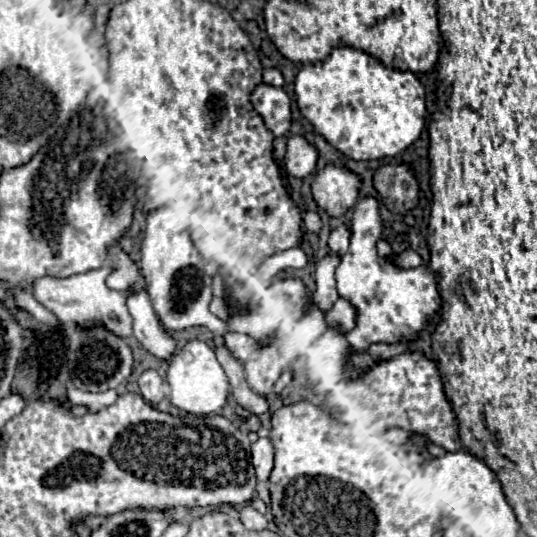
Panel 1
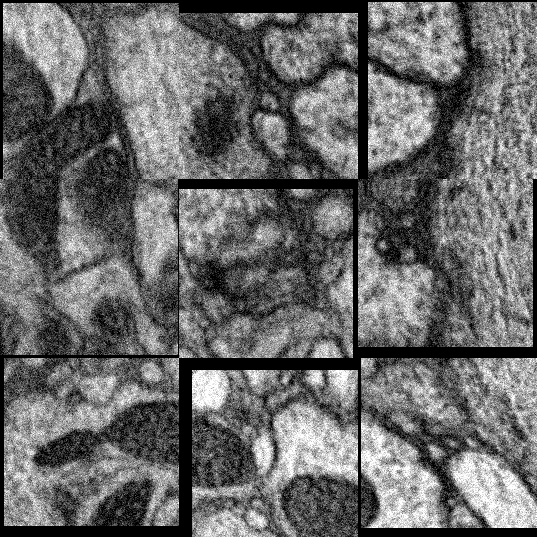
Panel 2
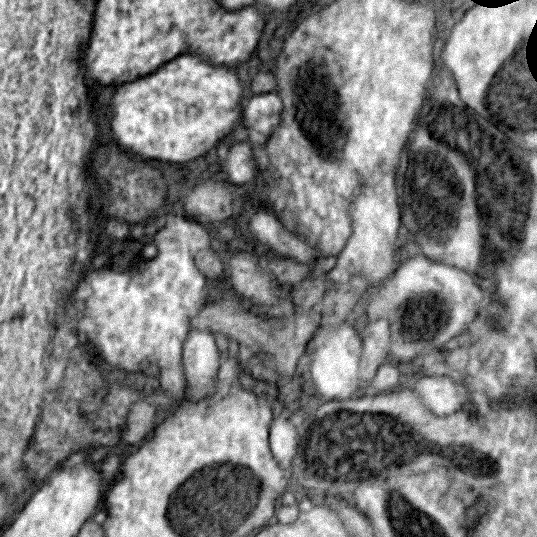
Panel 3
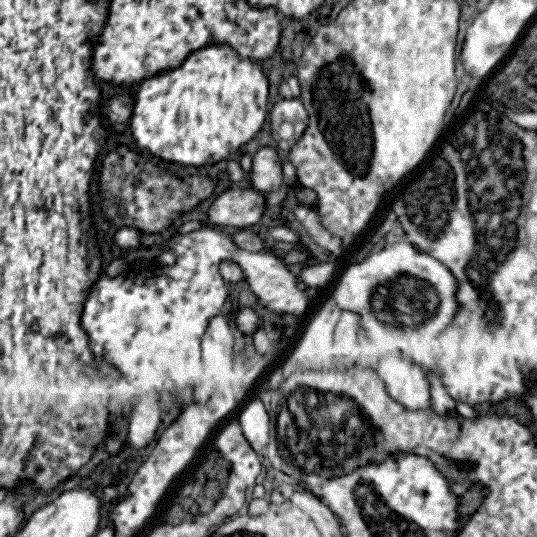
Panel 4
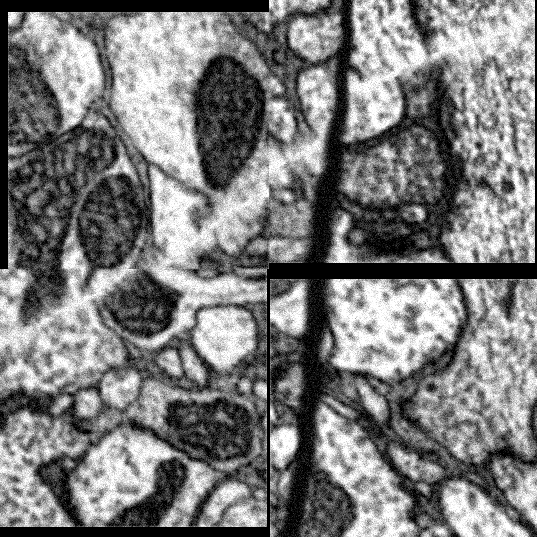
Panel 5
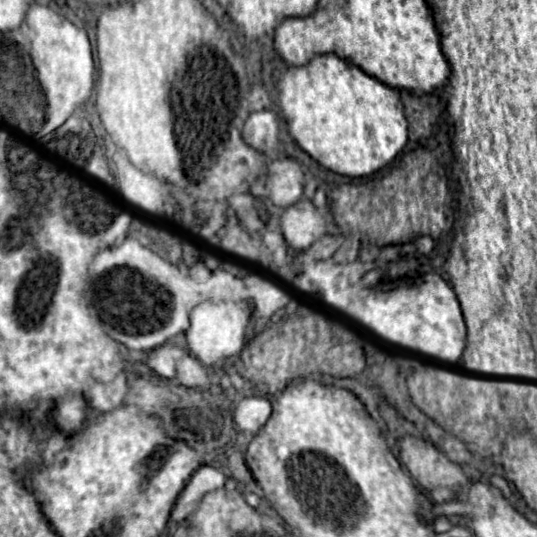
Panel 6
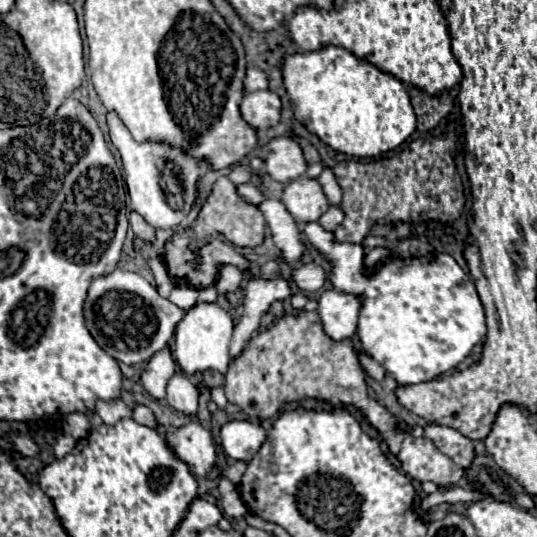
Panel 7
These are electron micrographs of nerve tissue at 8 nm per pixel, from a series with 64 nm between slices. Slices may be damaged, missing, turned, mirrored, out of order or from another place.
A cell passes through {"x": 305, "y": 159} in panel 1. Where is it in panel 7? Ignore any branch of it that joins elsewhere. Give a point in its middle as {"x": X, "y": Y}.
{"x": 284, "y": 159}

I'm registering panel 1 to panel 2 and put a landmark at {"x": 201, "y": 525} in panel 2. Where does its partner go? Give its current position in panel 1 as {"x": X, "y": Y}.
{"x": 197, "y": 530}

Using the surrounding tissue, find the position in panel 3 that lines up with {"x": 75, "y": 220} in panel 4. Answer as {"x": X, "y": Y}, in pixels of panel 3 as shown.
{"x": 65, "y": 208}

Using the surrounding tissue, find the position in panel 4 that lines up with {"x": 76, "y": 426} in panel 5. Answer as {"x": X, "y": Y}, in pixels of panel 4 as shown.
{"x": 457, "y": 438}

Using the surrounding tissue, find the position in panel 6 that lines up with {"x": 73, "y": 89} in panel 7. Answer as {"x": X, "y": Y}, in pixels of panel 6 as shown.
{"x": 76, "y": 108}

